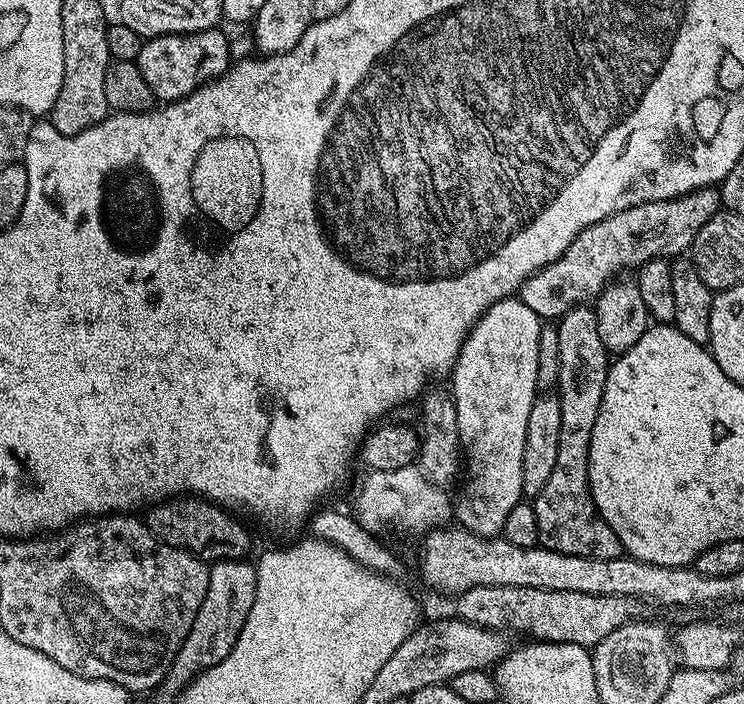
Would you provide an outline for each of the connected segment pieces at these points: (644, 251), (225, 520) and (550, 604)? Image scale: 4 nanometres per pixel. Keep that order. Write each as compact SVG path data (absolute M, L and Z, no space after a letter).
M716 186L696 188L669 200L633 204L582 230L557 260L539 268L524 282L518 298L545 321L555 321L571 308L595 301L619 277L616 276L619 272L627 268L639 269L648 260L676 258L687 253L698 230L702 230L721 208L720 190Z
M180 498L175 502L161 502L148 514L148 529L163 544L181 548L183 552L191 552L209 565L219 564L222 560L244 560L245 553L252 544L251 534L236 521L239 519L231 511L210 500Z
M474 586L455 597L455 615L468 624L476 624L485 630L505 630L513 628L525 632L525 637L535 638L549 644L577 644L589 650L595 649L607 636L614 634L622 626L633 623L641 615L641 601L633 596L599 596L598 594L578 594L574 590L538 590L522 586Z

